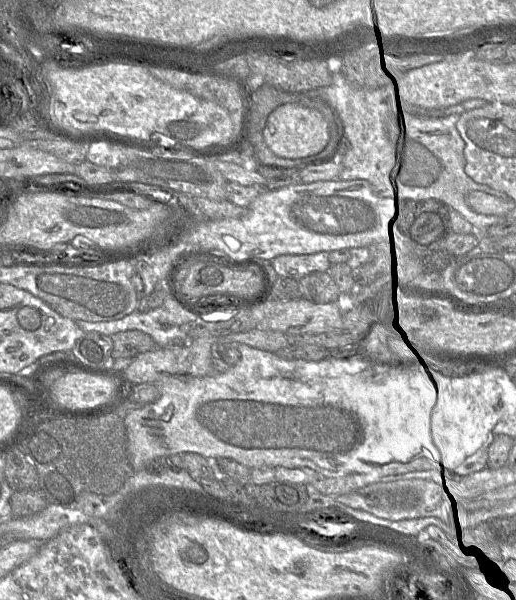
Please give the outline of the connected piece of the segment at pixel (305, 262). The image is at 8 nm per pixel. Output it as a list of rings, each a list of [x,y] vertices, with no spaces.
[[[317,252],[302,255],[279,255],[271,260],[271,266],[277,277],[300,279],[313,272],[328,272],[332,266],[329,252]]]

